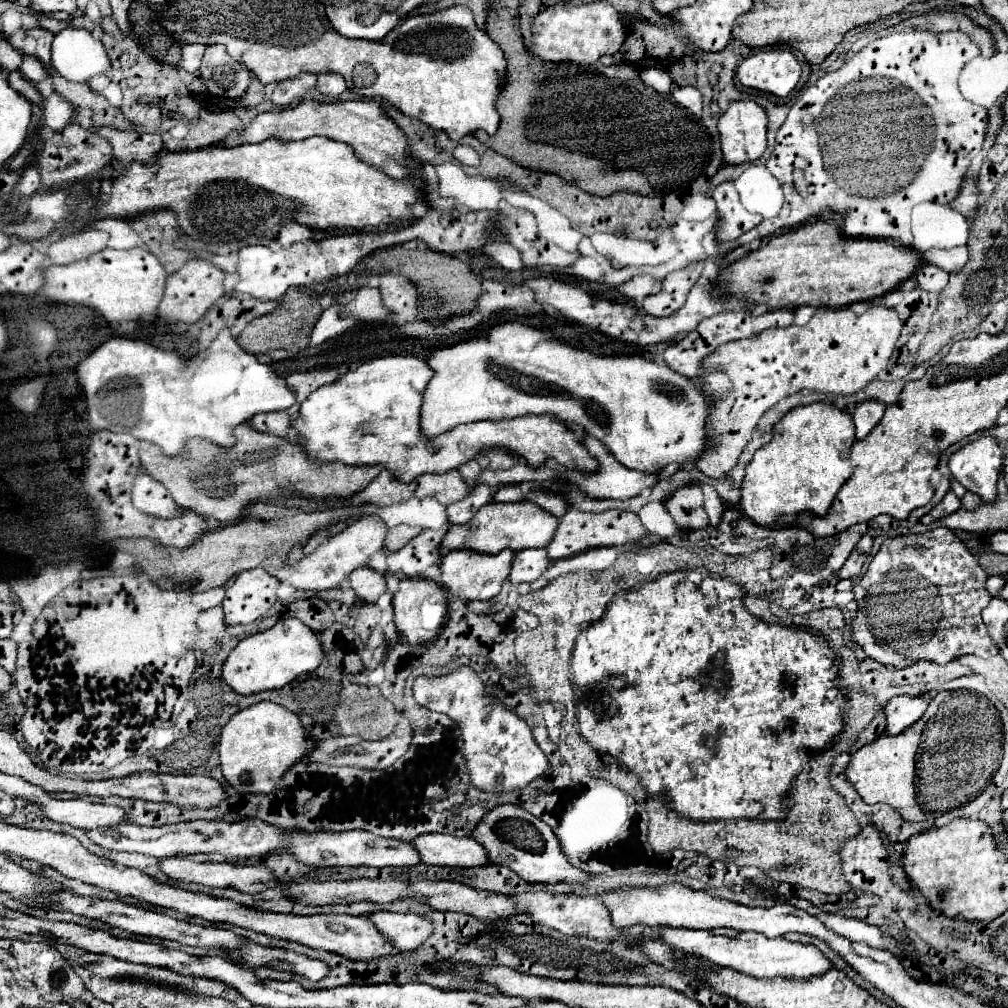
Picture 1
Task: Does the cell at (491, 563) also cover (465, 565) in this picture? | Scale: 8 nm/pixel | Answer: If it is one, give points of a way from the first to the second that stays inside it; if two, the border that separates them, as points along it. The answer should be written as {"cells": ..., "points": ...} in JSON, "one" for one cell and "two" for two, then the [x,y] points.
{"cells":"one","points":[[478,566]]}

